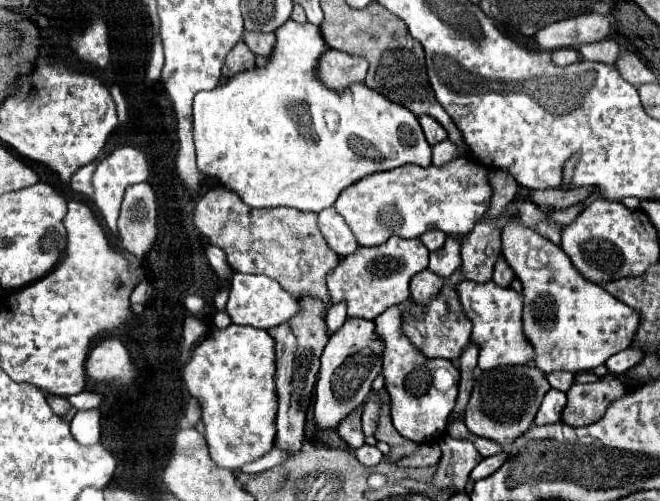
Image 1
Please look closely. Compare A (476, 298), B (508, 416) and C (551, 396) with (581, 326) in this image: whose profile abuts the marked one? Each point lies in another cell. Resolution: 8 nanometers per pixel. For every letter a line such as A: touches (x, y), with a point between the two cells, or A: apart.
A: touches (523, 329)
B: touches (538, 369)
C: apart

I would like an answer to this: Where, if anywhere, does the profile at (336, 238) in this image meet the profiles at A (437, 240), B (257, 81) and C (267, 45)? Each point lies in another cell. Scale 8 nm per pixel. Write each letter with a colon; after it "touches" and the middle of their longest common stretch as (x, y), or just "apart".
A: apart
B: touches (325, 208)
C: apart

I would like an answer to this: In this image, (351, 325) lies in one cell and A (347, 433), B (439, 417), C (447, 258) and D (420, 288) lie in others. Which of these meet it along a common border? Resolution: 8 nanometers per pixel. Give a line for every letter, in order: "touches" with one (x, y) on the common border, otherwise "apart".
A: touches (346, 415)
B: touches (381, 346)
C: apart
D: apart

